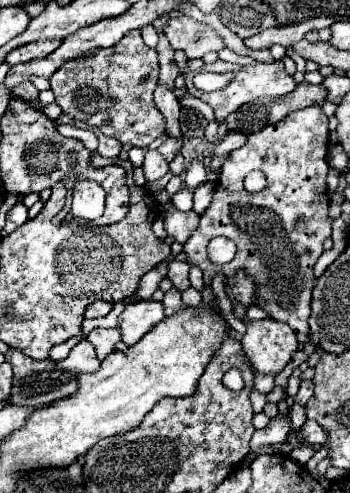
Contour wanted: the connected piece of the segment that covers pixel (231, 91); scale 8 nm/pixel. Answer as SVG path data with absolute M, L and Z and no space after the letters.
M217 61L217 63L213 63L213 65L203 65L203 71L213 71L213 73L227 73L227 71L231 71L231 73L235 73L235 79L233 79L225 89L213 91L213 93L199 91L199 89L193 85L193 73L187 73L187 89L189 89L189 93L195 95L195 97L199 97L201 101L209 103L209 105L215 109L217 121L225 121L229 113L237 111L241 105L245 105L245 103L249 103L249 101L255 101L255 99L259 99L259 97L283 97L283 95L291 93L291 91L297 87L297 83L293 81L293 77L285 73L281 61L271 63L271 65L267 65L267 63L257 63L255 67L241 67L241 65Z

